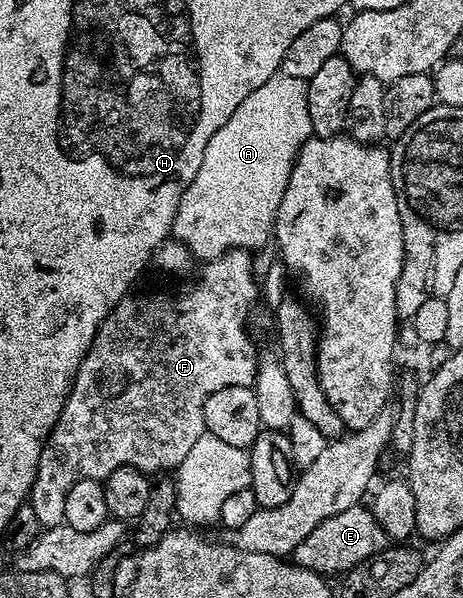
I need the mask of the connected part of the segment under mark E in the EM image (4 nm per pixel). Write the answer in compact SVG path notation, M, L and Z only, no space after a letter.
M358 506L343 510L343 514L335 514L315 530L291 554L292 563L306 568L312 572L319 572L326 578L336 577L338 574L350 572L357 564L364 564L366 560L377 555L382 548L386 547L387 537L382 528L377 525L372 511L368 507Z

